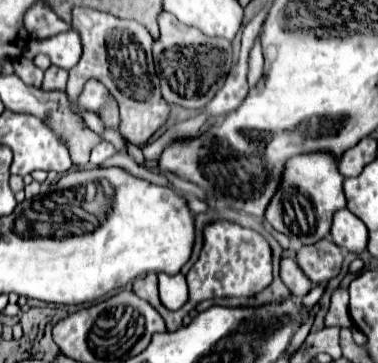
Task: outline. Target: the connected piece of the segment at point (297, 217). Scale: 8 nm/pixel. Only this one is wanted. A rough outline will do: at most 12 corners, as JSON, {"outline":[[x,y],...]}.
{"outline":[[295,155],[265,219],[313,245],[345,207],[337,159]]}

